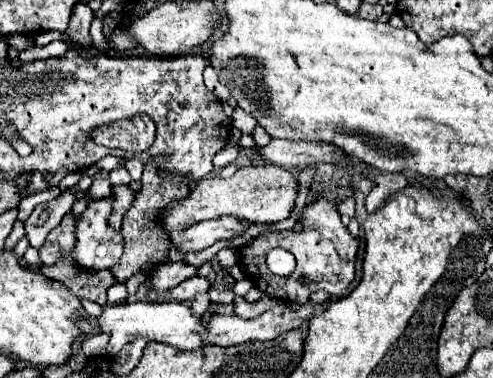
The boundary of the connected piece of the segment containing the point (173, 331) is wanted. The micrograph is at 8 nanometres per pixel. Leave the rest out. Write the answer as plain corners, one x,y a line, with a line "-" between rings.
132,302
132,304
106,304
104,314
98,318
102,332
110,334
110,354
118,354
124,344
136,338
148,338
154,342
170,344
178,350
196,350
202,346
236,346
252,340
274,340
282,332
290,332
300,328
304,320
308,320
314,312
314,306
308,302
304,306
274,306
266,310
262,316
244,320
238,316
222,316
216,314
210,320
202,320
202,316
194,316
192,308
182,302

